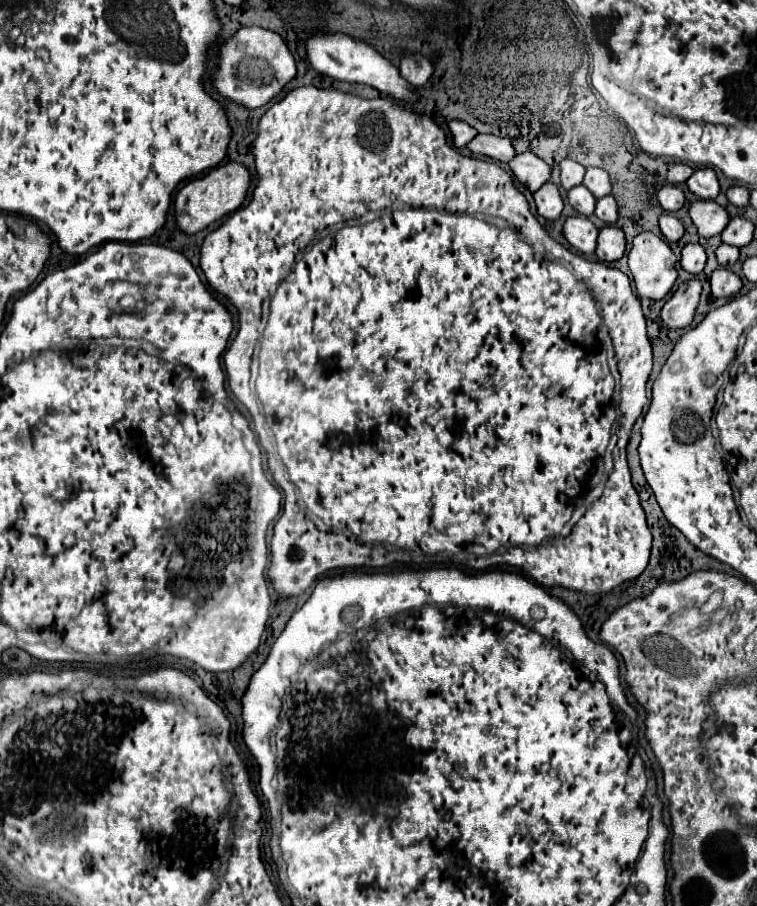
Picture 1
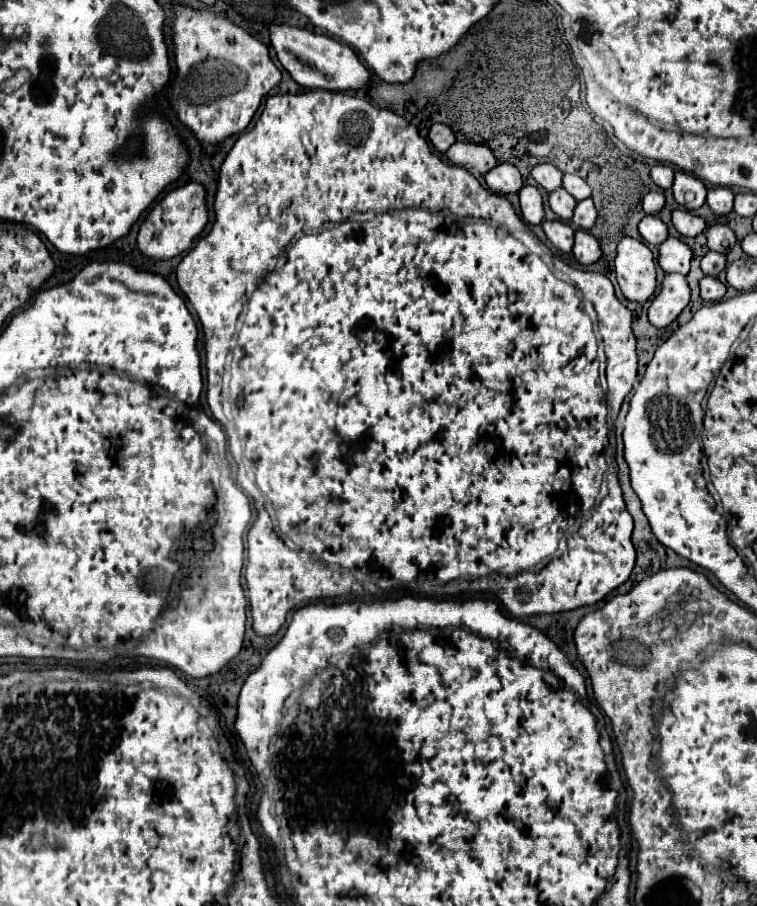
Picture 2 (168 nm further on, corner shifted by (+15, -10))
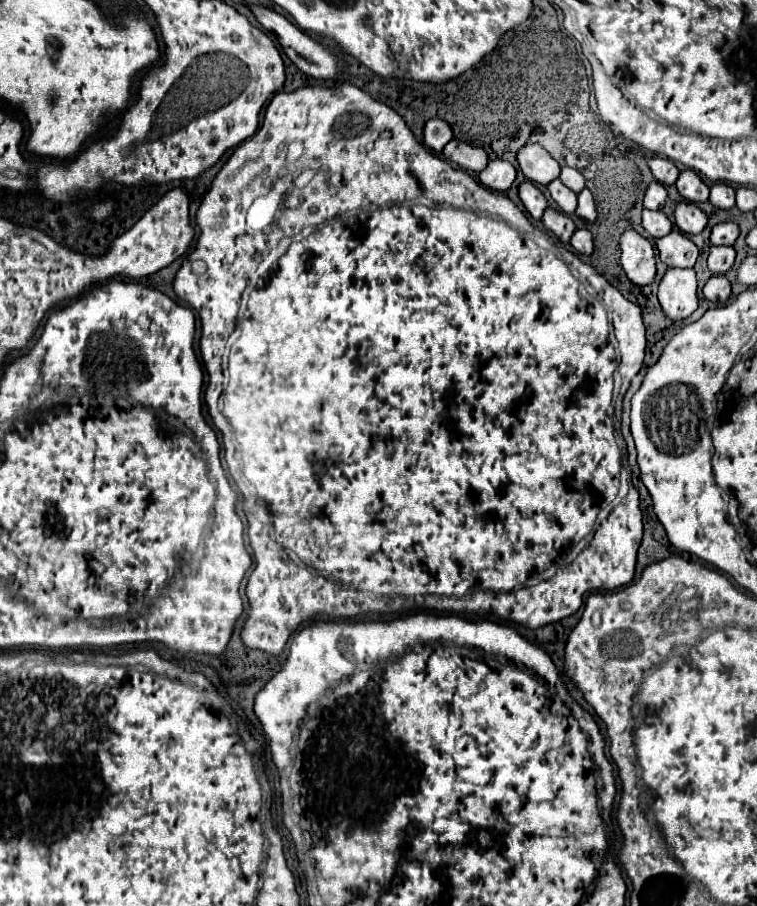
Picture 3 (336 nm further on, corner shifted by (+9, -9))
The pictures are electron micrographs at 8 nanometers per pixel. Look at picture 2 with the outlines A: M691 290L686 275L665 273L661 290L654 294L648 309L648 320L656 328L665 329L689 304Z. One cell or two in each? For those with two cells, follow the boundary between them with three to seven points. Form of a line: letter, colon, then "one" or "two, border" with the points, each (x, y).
A: one

